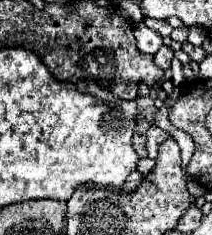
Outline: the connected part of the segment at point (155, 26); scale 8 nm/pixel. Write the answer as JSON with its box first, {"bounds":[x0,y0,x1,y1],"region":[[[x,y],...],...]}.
{"bounds":[144,18,172,36],"region":[[[144,18],[144,24],[152,30],[156,30],[160,36],[170,36],[172,26],[166,20],[152,20],[152,18]]]}

